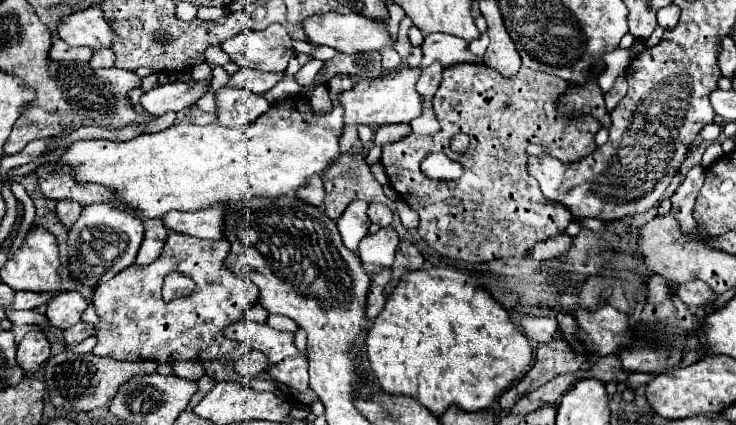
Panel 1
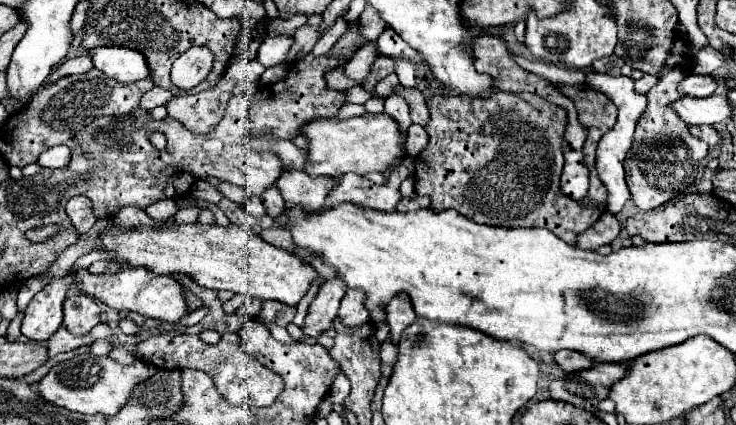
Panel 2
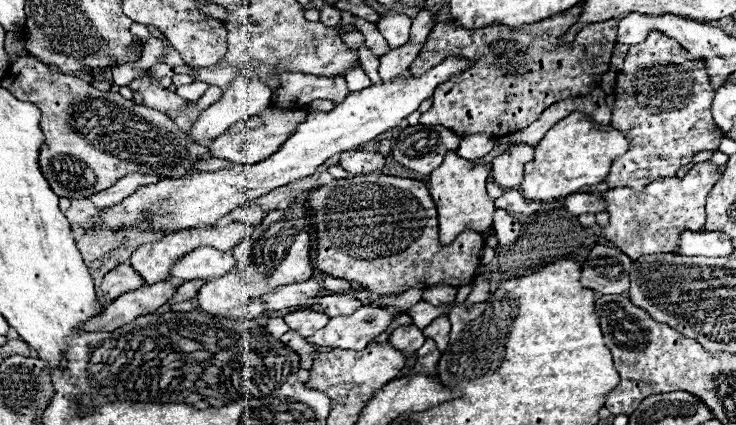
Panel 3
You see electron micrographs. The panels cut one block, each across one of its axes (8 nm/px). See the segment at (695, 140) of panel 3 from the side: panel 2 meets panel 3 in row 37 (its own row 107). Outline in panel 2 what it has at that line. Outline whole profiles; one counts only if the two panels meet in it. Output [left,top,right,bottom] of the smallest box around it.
[624,34,708,210]

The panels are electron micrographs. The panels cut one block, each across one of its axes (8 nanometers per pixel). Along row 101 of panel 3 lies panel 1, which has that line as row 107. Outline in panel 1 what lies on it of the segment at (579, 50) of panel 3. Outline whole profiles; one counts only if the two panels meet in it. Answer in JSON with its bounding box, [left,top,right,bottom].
[382,64,600,264]

